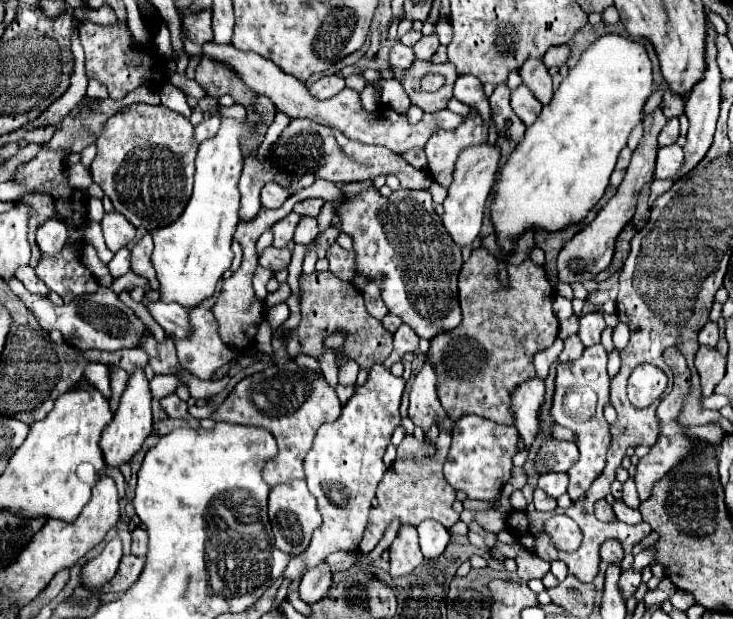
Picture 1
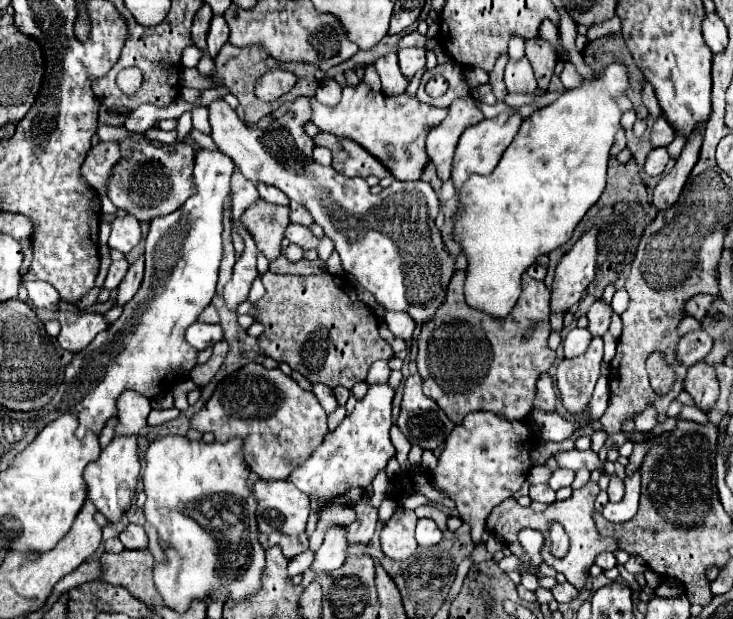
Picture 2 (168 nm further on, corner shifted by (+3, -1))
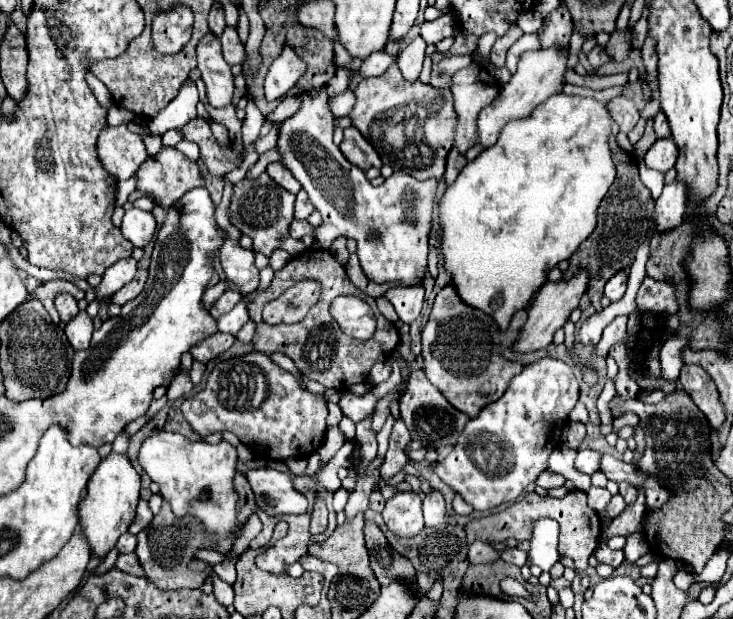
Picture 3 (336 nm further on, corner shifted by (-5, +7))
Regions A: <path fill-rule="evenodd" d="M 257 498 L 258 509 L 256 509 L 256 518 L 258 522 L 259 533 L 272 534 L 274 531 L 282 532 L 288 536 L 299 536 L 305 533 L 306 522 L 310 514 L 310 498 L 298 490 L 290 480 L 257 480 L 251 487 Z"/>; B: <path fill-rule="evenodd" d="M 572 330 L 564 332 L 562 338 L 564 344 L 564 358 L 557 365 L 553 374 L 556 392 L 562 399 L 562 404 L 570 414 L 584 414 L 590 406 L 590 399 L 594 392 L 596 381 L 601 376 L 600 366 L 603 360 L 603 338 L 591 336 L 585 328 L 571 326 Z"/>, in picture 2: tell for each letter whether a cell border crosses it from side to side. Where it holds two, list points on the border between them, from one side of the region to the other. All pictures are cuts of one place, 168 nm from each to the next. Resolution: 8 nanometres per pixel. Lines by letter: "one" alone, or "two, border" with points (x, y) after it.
A: one
B: two, border (592, 336), (587, 348), (580, 355), (564, 357)

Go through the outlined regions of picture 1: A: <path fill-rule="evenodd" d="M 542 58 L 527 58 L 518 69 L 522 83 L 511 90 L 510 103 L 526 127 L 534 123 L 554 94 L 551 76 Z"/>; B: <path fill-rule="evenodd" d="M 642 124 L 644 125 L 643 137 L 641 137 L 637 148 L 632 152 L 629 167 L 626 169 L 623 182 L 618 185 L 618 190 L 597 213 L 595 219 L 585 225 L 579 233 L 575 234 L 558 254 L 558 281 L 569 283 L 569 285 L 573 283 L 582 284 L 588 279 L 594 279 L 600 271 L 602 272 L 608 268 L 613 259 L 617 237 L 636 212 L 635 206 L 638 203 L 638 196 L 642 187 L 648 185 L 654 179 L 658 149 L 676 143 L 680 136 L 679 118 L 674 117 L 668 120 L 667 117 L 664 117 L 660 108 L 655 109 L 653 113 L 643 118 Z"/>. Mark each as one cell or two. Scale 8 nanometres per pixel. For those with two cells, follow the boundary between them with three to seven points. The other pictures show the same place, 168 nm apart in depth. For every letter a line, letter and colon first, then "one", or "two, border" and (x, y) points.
A: two, border (522, 83), (533, 94), (543, 106)
B: two, border (668, 120), (657, 135), (657, 145), (659, 147)

